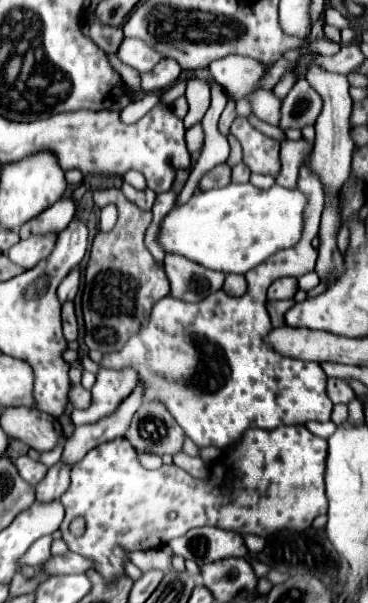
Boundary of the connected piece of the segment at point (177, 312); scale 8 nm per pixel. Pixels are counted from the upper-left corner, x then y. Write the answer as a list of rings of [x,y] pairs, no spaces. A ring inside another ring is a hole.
[[[305,156],[299,168],[297,188],[303,190],[303,194],[307,194],[309,198],[303,240],[295,248],[289,248],[287,252],[279,252],[279,256],[271,256],[271,260],[265,260],[259,268],[247,272],[245,276],[247,292],[243,296],[235,298],[225,294],[223,290],[217,290],[211,296],[193,304],[173,296],[165,296],[153,306],[149,322],[139,332],[131,334],[121,350],[103,354],[99,362],[99,368],[111,368],[111,370],[133,368],[139,376],[137,384],[143,388],[143,400],[161,402],[171,412],[175,422],[183,428],[185,436],[191,438],[199,448],[207,448],[207,446],[227,448],[229,444],[237,442],[249,428],[273,430],[283,424],[331,420],[333,402],[327,396],[327,376],[323,368],[317,362],[287,358],[267,344],[267,334],[273,330],[267,312],[267,300],[265,300],[265,292],[269,284],[279,276],[285,276],[285,272],[309,272],[311,268],[315,268],[315,260],[317,260],[317,250],[311,246],[311,240],[317,236],[319,230],[319,218],[321,218],[325,194],[319,176],[309,166],[309,156]]]

